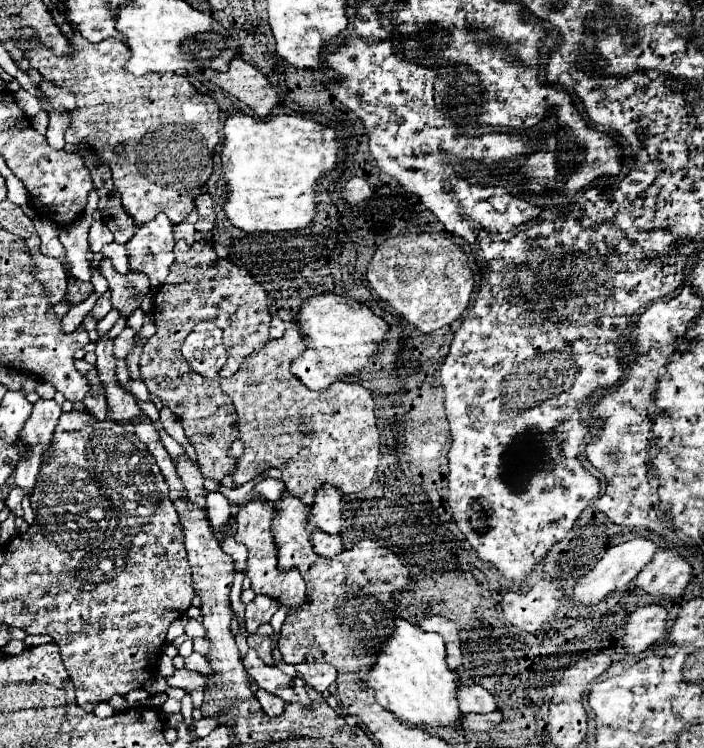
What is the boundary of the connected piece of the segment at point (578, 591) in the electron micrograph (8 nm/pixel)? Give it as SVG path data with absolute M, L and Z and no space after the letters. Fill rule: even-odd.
M635 537L631 541L625 541L625 543L619 543L611 549L607 549L603 559L575 585L575 589L571 593L571 603L575 603L575 605L595 605L603 597L607 597L611 591L617 591L617 589L629 585L637 577L637 573L653 559L657 549L659 547L651 539L645 539L645 537Z

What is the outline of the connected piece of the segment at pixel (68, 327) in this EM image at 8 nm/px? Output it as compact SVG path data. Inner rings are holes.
M93 291L83 303L77 303L77 305L73 305L71 309L69 309L69 313L63 317L63 331L65 333L71 333L71 331L75 331L75 327L85 319L85 315L89 313L89 309L93 307L93 303L97 301L97 293Z

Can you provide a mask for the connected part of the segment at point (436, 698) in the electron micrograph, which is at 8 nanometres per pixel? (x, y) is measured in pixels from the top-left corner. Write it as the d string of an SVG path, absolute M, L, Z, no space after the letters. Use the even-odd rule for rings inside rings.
M395 619L395 631L387 639L373 671L365 677L365 681L375 689L377 701L407 727L423 725L431 731L443 727L457 729L465 717L457 707L457 691L461 689L461 679L457 671L449 669L447 665L443 637L437 633L425 633L405 619Z

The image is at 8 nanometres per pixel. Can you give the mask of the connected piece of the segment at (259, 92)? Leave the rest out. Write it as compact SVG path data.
M233 59L229 63L227 73L207 69L205 77L207 81L215 83L247 107L251 107L263 119L269 117L273 109L279 105L279 95L275 87L269 83L269 79L243 59Z

